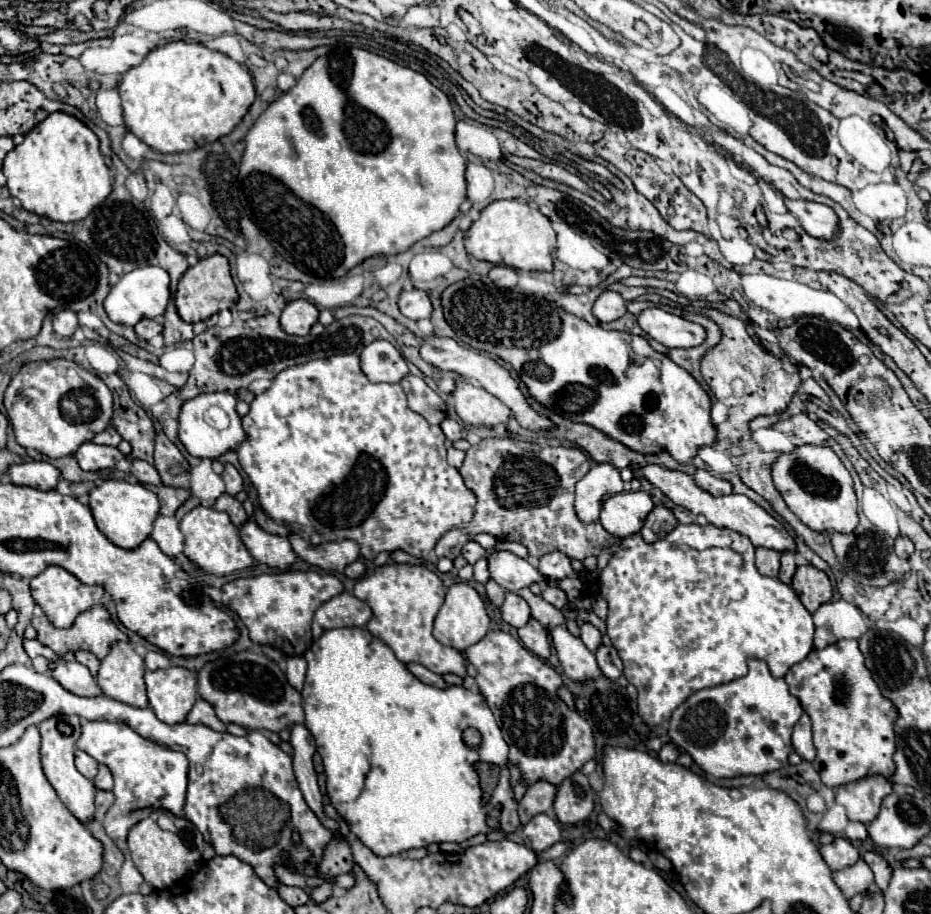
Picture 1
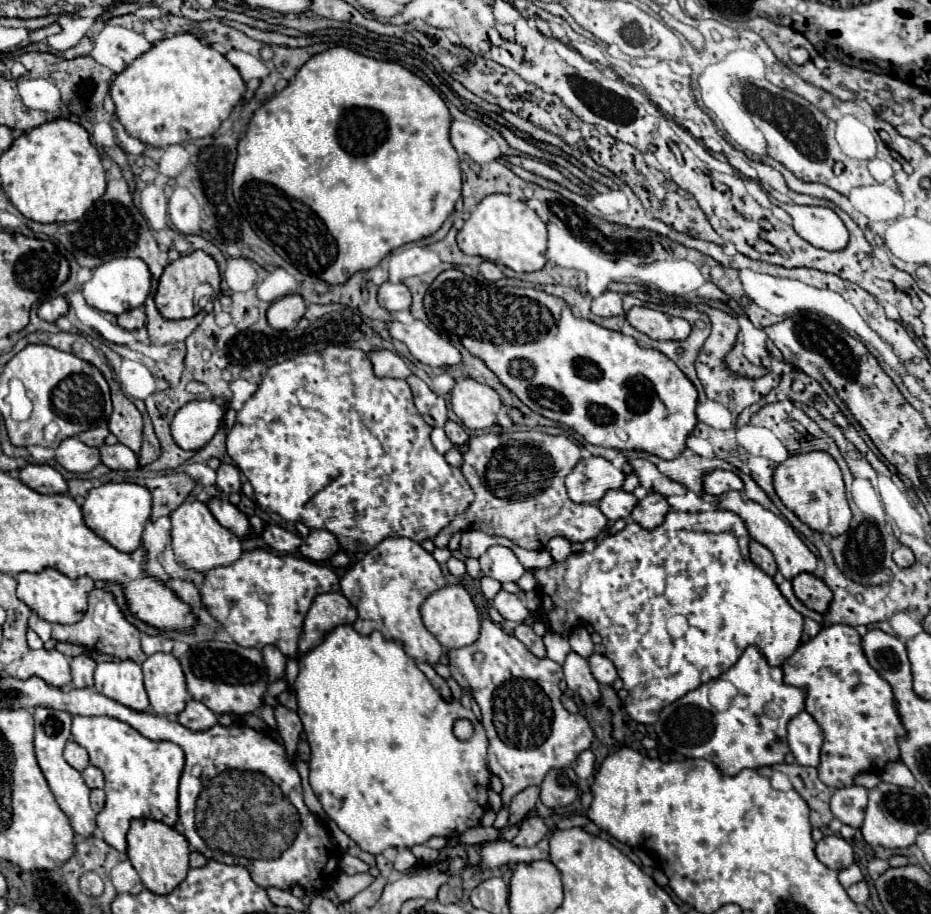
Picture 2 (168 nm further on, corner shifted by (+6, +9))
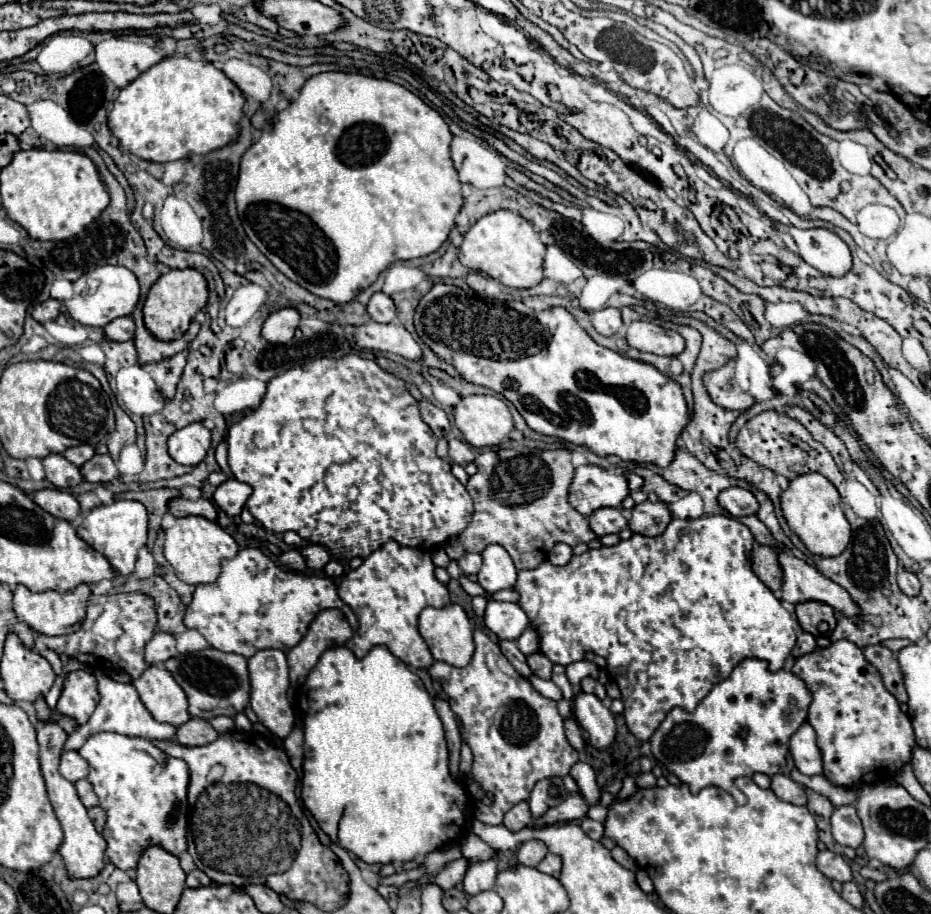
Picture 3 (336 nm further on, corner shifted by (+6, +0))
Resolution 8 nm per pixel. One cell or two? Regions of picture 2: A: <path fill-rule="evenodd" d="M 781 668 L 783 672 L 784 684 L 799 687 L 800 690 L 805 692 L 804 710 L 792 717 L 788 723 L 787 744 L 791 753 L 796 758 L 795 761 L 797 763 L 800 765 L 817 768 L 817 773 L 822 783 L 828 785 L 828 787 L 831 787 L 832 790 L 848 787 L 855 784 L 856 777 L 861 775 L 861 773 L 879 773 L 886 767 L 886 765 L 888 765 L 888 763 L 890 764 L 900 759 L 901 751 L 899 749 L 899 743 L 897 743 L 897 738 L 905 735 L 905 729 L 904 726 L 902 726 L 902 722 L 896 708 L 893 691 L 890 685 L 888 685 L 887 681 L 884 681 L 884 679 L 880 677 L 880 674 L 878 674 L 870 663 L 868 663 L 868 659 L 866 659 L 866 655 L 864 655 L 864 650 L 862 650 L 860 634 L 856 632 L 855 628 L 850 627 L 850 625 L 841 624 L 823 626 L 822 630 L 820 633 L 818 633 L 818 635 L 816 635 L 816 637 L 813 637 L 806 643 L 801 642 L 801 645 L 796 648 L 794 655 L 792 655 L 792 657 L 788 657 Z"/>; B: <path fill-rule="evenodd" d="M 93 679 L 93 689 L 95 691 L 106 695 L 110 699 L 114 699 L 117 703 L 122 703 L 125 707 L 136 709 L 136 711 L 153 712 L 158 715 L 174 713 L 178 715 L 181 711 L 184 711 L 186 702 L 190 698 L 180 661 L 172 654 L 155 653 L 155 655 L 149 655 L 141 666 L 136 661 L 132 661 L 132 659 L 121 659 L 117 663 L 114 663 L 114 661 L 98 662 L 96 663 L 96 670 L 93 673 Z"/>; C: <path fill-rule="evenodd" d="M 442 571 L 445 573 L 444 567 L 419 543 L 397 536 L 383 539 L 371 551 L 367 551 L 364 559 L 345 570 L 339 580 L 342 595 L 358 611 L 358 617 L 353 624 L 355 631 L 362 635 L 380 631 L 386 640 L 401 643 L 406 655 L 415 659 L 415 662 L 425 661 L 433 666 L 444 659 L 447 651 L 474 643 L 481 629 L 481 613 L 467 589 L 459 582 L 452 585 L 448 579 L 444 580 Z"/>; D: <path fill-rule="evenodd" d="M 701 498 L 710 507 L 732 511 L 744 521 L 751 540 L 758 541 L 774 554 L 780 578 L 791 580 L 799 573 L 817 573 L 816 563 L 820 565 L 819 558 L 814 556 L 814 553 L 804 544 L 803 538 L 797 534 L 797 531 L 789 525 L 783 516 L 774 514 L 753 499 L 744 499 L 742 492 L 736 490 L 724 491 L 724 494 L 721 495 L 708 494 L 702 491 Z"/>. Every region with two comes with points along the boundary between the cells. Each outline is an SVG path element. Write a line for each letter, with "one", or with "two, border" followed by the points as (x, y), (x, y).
A: two, border (804, 710), (812, 717), (822, 733), (817, 767)
B: two, border (141, 666), (142, 683), (151, 711)
C: two, border (449, 582), (434, 590), (423, 601), (419, 609), (421, 621), (425, 628), (446, 652)
D: one

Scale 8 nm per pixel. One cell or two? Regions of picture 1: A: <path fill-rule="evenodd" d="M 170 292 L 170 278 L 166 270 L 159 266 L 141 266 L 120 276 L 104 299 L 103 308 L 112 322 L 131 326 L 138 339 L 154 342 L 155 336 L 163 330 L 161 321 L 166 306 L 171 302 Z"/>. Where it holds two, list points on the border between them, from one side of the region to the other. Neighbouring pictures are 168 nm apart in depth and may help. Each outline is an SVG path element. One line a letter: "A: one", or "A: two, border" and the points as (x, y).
A: two, border (161, 318), (144, 317), (132, 326)

